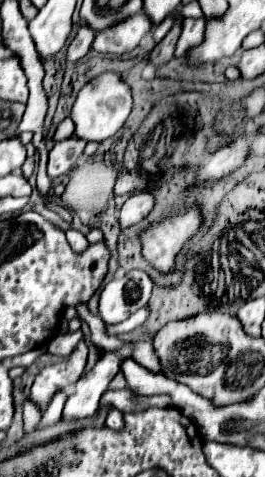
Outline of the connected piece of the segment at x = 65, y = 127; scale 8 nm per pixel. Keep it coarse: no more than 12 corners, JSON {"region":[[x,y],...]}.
{"region":[[71,117],[59,123],[55,139],[67,139],[75,131]]}

